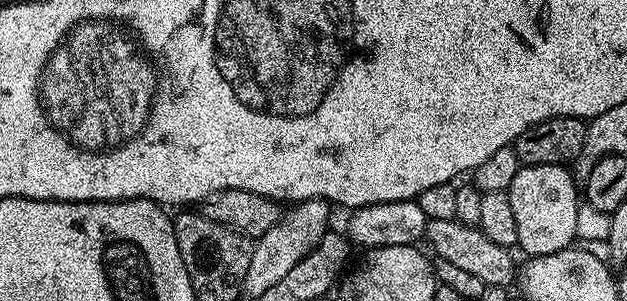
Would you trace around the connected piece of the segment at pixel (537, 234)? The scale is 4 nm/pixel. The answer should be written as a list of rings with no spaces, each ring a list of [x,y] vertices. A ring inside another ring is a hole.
[[[564,165],[520,166],[506,192],[509,205],[513,205],[513,217],[517,220],[517,247],[524,251],[524,256],[557,253],[576,242],[581,187],[575,182],[576,176]]]

